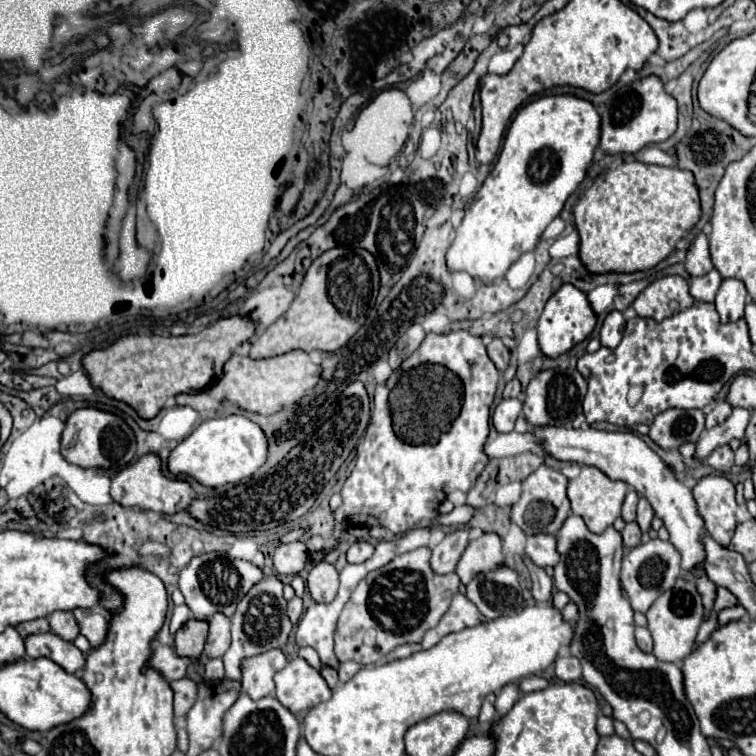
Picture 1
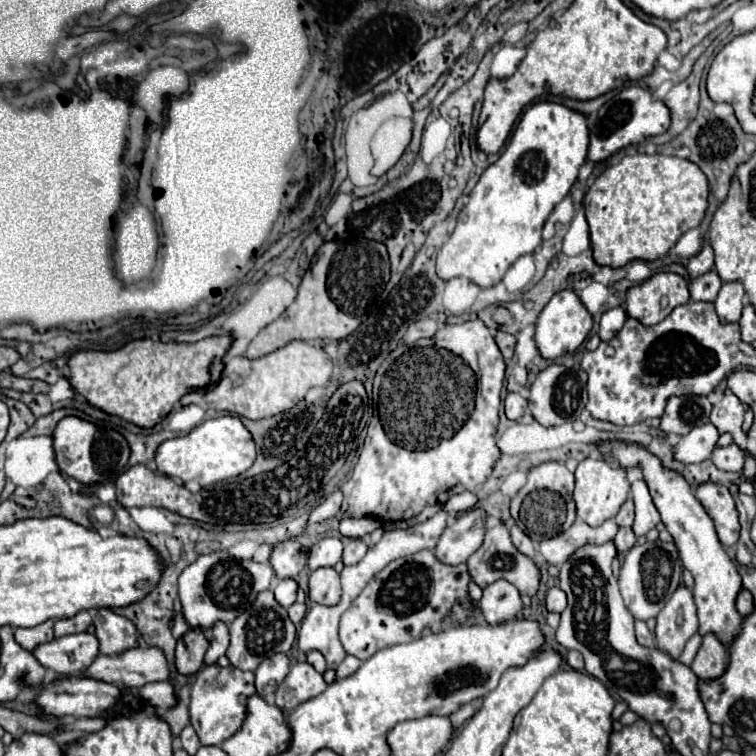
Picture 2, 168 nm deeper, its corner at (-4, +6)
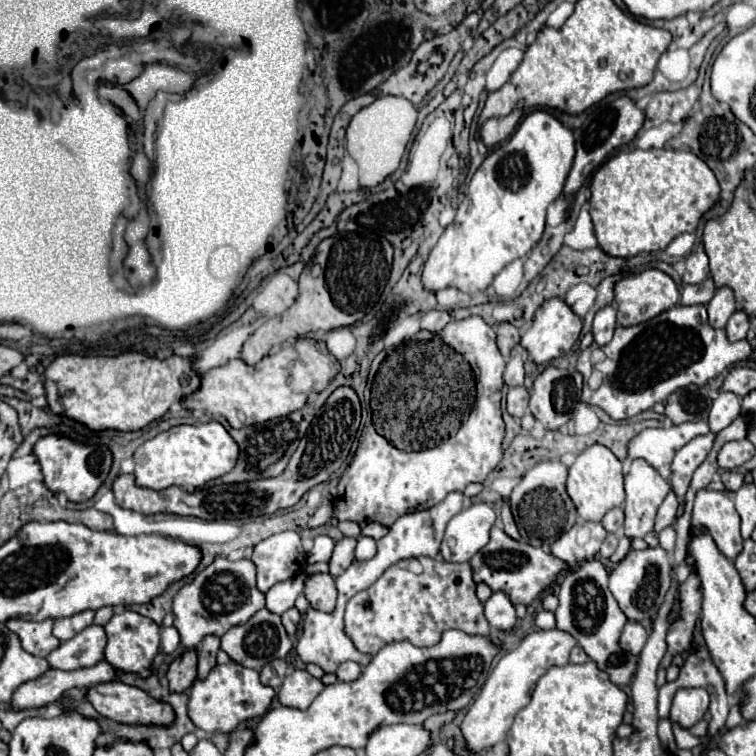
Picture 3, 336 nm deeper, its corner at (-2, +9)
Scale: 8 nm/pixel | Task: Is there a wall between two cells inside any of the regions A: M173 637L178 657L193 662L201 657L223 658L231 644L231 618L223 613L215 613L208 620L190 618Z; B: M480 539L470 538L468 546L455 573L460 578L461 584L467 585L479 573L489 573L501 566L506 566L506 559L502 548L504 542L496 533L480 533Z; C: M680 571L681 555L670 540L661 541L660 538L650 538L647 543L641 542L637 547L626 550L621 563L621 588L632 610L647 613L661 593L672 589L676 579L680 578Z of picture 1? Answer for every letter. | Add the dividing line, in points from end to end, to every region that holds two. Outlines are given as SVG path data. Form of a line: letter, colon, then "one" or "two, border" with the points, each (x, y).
A: two, border (207, 620), (208, 634), (202, 650), (204, 656)
B: one
C: one

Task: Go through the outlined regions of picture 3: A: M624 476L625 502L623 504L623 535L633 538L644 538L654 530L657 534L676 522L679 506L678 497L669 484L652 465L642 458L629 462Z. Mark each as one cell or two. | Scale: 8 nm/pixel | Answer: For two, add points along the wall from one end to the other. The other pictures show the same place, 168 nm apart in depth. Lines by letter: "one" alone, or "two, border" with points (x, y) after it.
A: two, border (671, 489), (655, 512), (653, 529)

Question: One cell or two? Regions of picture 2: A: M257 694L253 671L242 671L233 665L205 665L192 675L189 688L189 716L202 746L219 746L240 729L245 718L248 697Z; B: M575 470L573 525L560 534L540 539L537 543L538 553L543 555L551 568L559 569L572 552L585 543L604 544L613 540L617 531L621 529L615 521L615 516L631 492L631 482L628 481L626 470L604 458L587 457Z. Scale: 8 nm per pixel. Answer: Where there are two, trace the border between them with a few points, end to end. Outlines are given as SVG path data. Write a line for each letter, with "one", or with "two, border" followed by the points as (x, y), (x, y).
A: one
B: two, border (575, 517), (580, 517), (591, 526), (597, 526), (609, 518), (614, 518)

